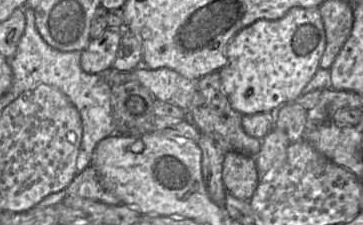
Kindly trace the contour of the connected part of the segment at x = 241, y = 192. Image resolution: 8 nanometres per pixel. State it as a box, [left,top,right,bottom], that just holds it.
[222,151,259,202]

